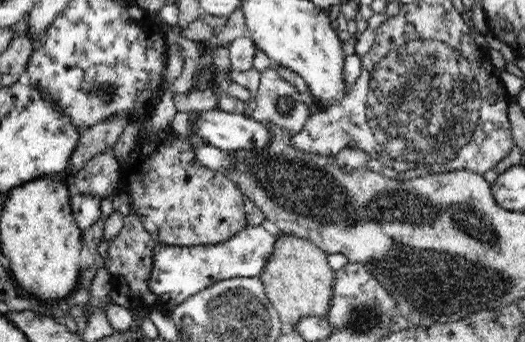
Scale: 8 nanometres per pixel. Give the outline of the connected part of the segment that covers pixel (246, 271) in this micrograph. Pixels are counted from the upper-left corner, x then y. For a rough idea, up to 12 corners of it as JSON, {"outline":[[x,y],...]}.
{"outline":[[262,225],[215,245],[153,248],[149,290],[173,311],[259,277],[281,237]]}

